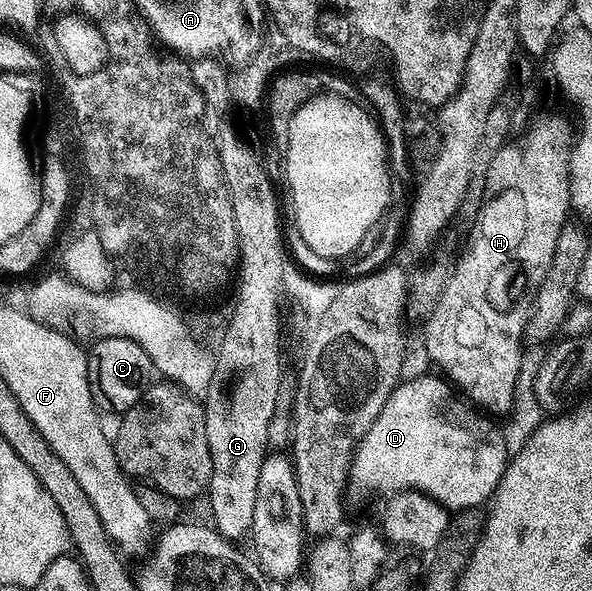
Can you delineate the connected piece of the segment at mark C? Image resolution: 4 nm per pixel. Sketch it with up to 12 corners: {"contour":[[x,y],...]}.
{"contour":[[130,338],[87,350],[93,401],[126,414],[155,381]]}

